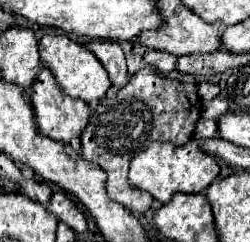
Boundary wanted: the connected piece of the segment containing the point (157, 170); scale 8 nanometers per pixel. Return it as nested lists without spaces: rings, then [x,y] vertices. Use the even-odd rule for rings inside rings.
[[[196,139],[184,145],[152,143],[144,153],[130,163],[130,183],[142,191],[148,191],[160,203],[168,203],[174,193],[204,193],[206,187],[218,177],[220,167],[216,157],[202,151]]]

